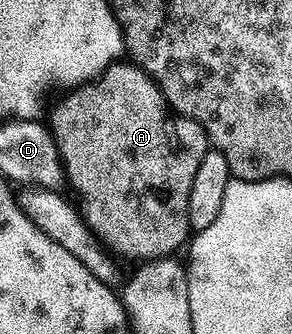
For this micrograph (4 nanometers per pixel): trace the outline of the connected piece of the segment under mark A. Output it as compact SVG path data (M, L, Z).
M131 62L112 64L95 80L65 96L68 97L52 114L50 127L60 146L67 175L84 198L82 215L97 239L114 252L137 262L178 253L176 251L190 240L188 207L194 174L198 174L202 158L210 151L204 125L173 111L151 76Z

